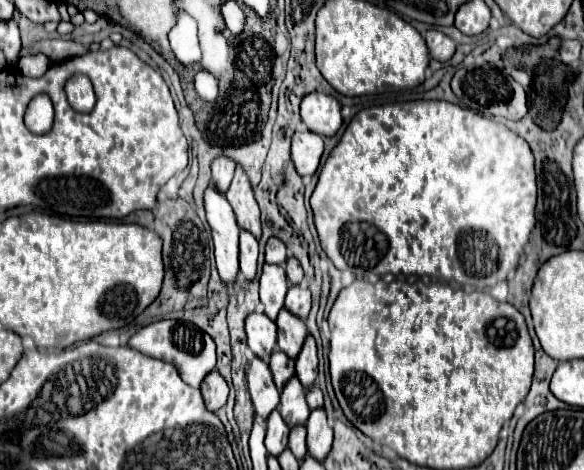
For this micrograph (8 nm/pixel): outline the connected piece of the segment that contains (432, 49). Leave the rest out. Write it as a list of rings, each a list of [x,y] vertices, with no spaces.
[[[429,30],[425,34],[425,42],[427,42],[431,58],[437,62],[447,62],[455,54],[455,42],[439,30]]]

